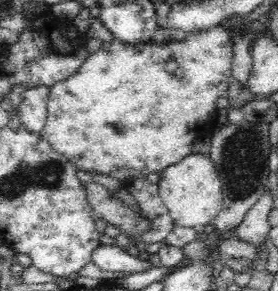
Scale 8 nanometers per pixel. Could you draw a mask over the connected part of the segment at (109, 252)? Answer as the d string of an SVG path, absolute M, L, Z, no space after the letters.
M99 245L93 251L92 261L103 271L110 273L142 274L154 268L147 259L135 257L117 245Z

